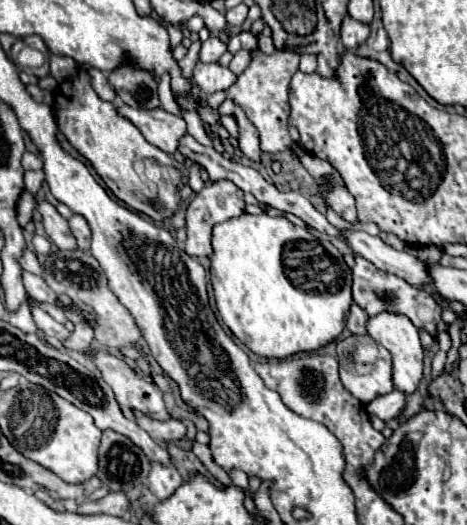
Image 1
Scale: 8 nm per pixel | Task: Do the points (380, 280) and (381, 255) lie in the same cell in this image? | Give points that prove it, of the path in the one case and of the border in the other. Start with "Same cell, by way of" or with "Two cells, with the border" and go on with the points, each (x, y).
Two cells, with the border (355, 254), (362, 255), (362, 258), (373, 263), (375, 267), (405, 279), (409, 285), (420, 288)

